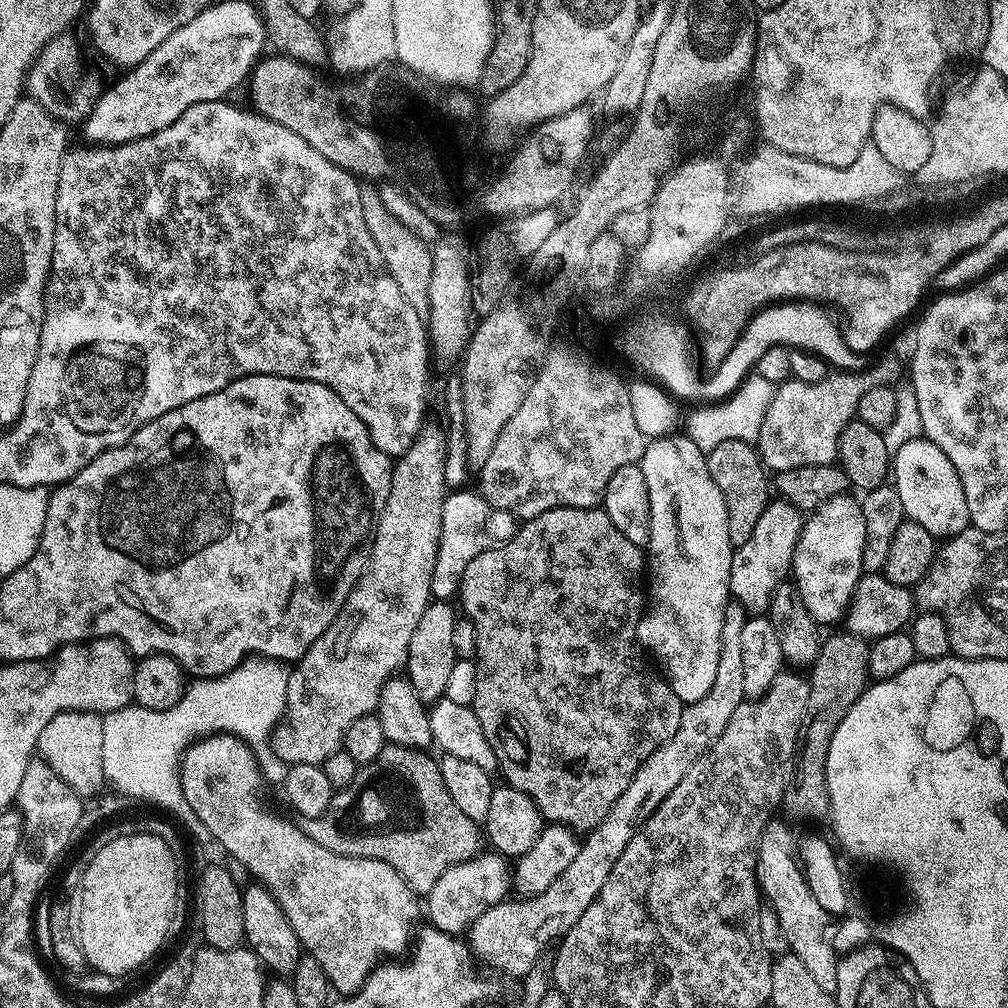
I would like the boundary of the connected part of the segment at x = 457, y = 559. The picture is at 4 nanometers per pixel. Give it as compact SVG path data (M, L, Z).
M452 490L445 495L444 505L442 506L442 530L440 531L440 541L438 542L438 558L434 562L434 578L430 578L430 590L433 597L440 602L448 602L453 599L460 591L460 579L462 574L466 570L466 566L470 566L470 562L474 562L474 558L478 558L478 554L482 554L486 550L496 548L499 544L504 544L512 535L515 534L518 527L517 521L506 510L501 508L495 508L489 500L484 499L483 495L479 491L473 490L473 492L460 492L464 490Z

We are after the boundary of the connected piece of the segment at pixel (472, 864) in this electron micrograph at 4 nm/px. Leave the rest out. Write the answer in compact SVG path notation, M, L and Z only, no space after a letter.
M489 853L476 856L458 866L450 866L450 870L446 870L446 874L434 882L434 890L426 894L426 916L428 912L427 921L431 927L440 929L443 933L461 935L460 932L465 933L487 908L505 899L510 890L509 861L499 854Z

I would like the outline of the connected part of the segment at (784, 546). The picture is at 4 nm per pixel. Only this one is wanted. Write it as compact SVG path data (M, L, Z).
M769 499L762 518L746 542L742 542L732 553L728 591L740 601L749 614L767 613L774 590L783 580L789 579L792 571L794 550L798 546L800 532L804 529L805 517L800 509L788 499Z

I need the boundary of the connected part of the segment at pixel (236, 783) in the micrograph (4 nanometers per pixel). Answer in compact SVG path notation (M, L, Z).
M227 732L193 739L180 757L180 785L186 802L190 802L190 810L194 810L196 819L210 830L213 841L217 845L220 843L238 863L245 864L256 875L253 877L271 892L278 906L282 906L282 914L286 914L290 926L294 926L301 949L313 956L322 970L326 970L333 993L341 997L352 996L385 957L400 954L404 947L404 951L409 947L414 936L412 923L419 912L421 915L422 908L416 905L417 893L406 886L402 874L386 866L386 862L334 854L334 850L318 846L318 842L314 842L314 838L310 838L295 819L287 820L271 812L267 802L260 797L266 787L264 775L245 740Z

